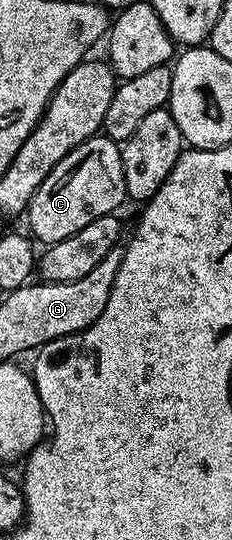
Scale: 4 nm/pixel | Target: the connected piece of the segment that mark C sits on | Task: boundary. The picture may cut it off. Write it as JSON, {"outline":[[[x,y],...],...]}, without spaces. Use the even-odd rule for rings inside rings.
{"outline":[[[97,133],[54,165],[46,181],[38,185],[34,197],[28,202],[27,230],[33,240],[41,239],[44,245],[51,245],[86,229],[86,225],[90,225],[90,221],[98,221],[98,217],[119,212],[119,207],[126,203],[120,149],[121,144]]]}

